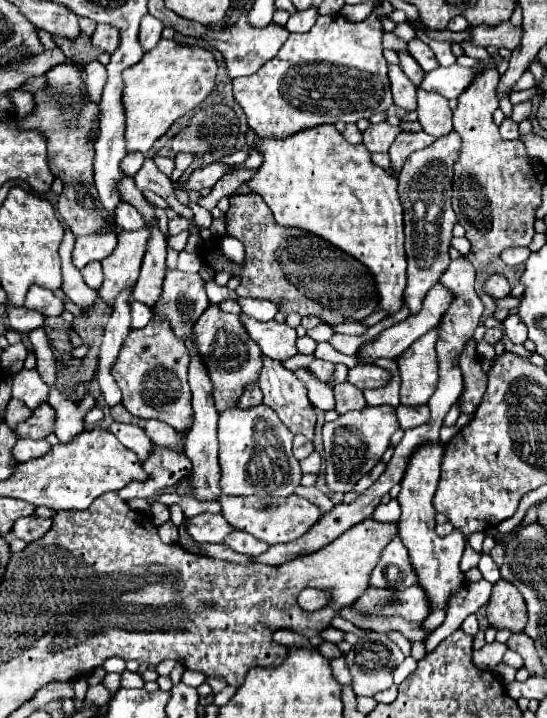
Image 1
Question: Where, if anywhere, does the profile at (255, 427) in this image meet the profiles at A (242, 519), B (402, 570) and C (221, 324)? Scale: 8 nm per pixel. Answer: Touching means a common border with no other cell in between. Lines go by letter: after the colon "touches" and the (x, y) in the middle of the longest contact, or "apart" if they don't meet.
A: touches (259, 496)
B: apart
C: touches (227, 408)

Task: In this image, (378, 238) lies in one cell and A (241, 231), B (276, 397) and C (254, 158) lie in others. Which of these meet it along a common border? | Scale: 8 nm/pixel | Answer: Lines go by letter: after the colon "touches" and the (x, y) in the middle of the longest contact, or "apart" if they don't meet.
A: touches (323, 239)
B: apart
C: touches (261, 156)

